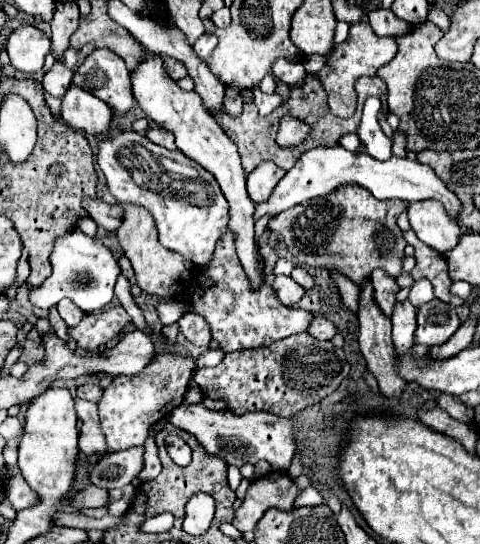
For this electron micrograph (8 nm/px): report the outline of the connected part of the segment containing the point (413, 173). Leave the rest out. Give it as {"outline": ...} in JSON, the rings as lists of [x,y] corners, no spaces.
{"outline":[[[321,146],[321,148],[311,148],[301,154],[297,164],[291,168],[291,172],[287,172],[283,176],[283,180],[275,186],[275,192],[271,194],[271,198],[267,202],[259,202],[255,206],[253,218],[259,220],[263,216],[277,216],[277,214],[285,212],[287,206],[297,206],[297,204],[301,204],[309,198],[317,198],[317,196],[327,196],[345,184],[359,184],[359,186],[367,188],[379,200],[393,200],[393,198],[399,198],[403,202],[439,200],[445,206],[451,220],[457,224],[459,224],[459,210],[463,210],[455,192],[451,192],[447,186],[443,186],[441,178],[437,174],[433,174],[433,170],[429,166],[423,166],[417,160],[393,156],[391,160],[381,162],[365,152],[357,152],[357,154],[349,152],[343,146],[331,146],[331,148]]]}

